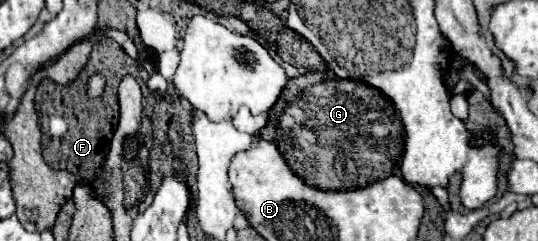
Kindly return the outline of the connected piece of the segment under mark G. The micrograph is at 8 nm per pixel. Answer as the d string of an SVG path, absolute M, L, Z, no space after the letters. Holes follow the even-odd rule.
M318 72L294 78L294 88L284 90L286 94L272 106L268 124L258 136L276 144L296 176L322 190L354 190L398 174L402 152L396 154L392 142L402 136L402 122L392 100L366 82L342 80L334 74L332 90L312 90L312 86L320 86L320 78ZM288 116L294 116L294 132L284 128ZM380 148L386 148L386 152L380 152Z

